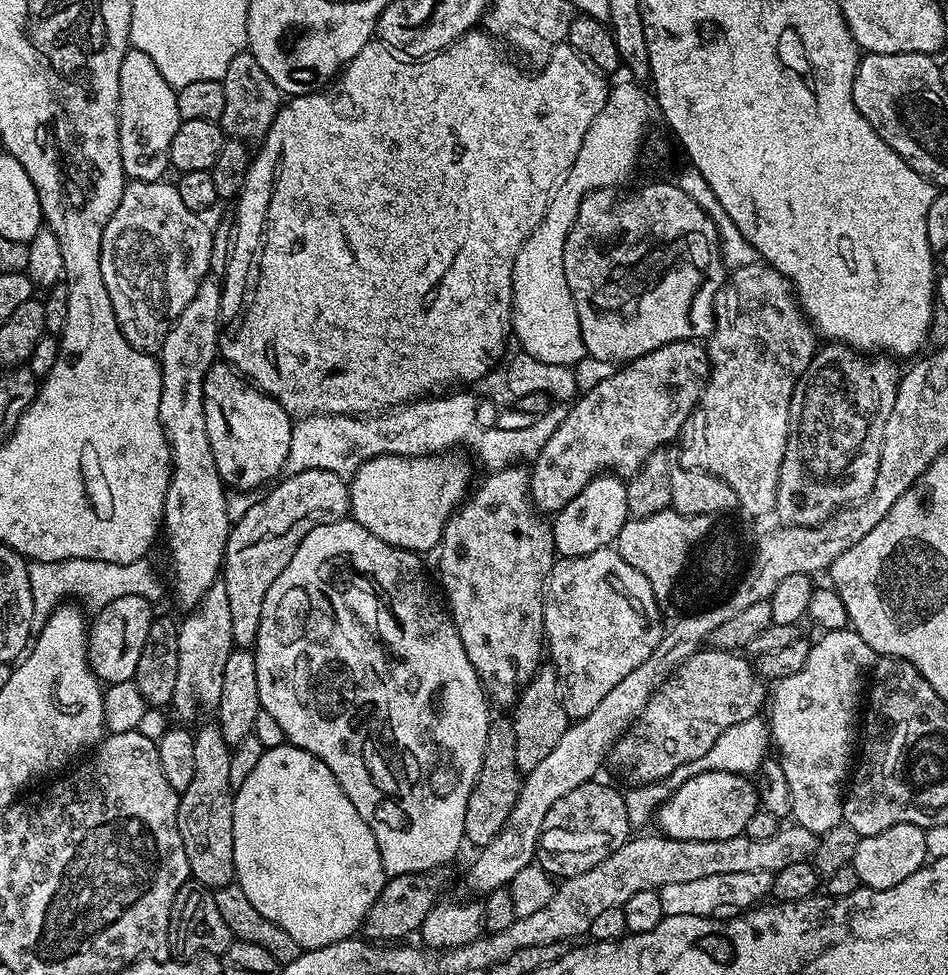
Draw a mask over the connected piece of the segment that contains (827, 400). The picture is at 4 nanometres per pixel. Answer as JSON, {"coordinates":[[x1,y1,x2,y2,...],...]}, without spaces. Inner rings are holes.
{"coordinates":[[828,342,817,351,810,366,806,366,788,407,790,430,778,476,778,498,774,509,774,516,780,519,781,525,816,528,840,509,855,505,870,494,874,478,878,478,886,418,890,418,890,410,894,410,894,398,902,375,896,364,895,359,884,354,861,354,846,344]]}

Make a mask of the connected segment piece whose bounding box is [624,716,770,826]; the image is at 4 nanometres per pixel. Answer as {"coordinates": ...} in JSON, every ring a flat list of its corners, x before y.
{"coordinates":[[755,716,746,722,738,722,738,726,730,726,730,730,722,733,718,737,718,742,714,742,714,746,710,746,710,750,706,750,706,754,702,754,702,758,698,758,694,762,686,762,686,766,678,766,678,770,674,770,674,774,669,775,672,780,666,776,668,784,663,784,659,780,653,784,638,784,629,787,630,790,627,789,624,792,629,825,636,826,636,824,646,823,647,820,651,821,654,816,654,806,663,804,671,796,672,791,686,783,688,772,702,774,700,768,703,768,705,772,729,772,732,764,744,764,744,768,751,768,753,772,756,772,770,752,770,728,765,721,764,724,762,721,760,716]]}

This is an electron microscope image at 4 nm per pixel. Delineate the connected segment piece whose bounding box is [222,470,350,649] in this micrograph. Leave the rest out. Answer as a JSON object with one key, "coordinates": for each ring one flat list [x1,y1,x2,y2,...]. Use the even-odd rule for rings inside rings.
{"coordinates":[[302,470,300,474,284,476,279,482,273,483,267,489,268,496,261,495,256,504,250,506,250,510,246,510,246,514,242,514,242,518,231,525,224,551,222,579,230,602,233,645,247,649,255,645,258,622,262,622,262,602,266,602,266,590,274,586,274,578,278,578,278,574,286,570,286,562,290,562,294,550,302,542,302,538,306,538,306,534,314,530,314,526,338,522,349,515,348,486,349,481,345,477,330,470]]}

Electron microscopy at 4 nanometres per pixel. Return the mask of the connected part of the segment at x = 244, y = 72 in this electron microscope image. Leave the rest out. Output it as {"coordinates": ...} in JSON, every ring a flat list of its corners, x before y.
{"coordinates":[[247,50,239,52,234,62,230,62,222,83,226,103,218,123,225,137,245,142,263,141,282,103,280,88,270,82,270,74,266,74,266,70,258,66,258,58,254,58]]}

